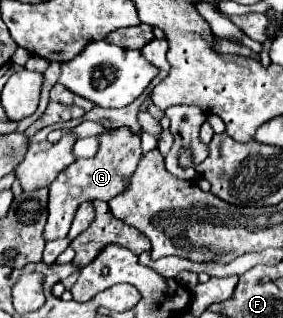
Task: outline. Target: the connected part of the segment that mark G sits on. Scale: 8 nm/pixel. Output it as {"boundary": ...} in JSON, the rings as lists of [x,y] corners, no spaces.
{"boundary":[[[118,127],[108,129],[106,133],[98,135],[98,153],[90,159],[76,159],[72,165],[68,165],[50,185],[50,201],[48,201],[48,221],[44,227],[44,239],[62,239],[68,235],[70,223],[74,219],[74,213],[80,203],[84,201],[110,201],[114,195],[122,193],[126,187],[126,177],[130,177],[138,165],[138,159],[142,155],[140,149],[140,135],[130,131],[130,127]]]}

